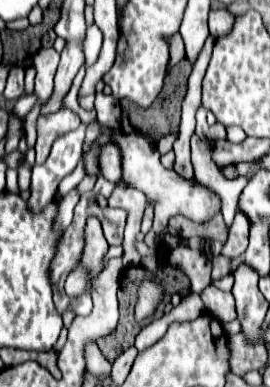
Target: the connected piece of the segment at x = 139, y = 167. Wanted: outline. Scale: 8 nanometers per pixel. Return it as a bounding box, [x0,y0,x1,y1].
[116,134,220,247]

